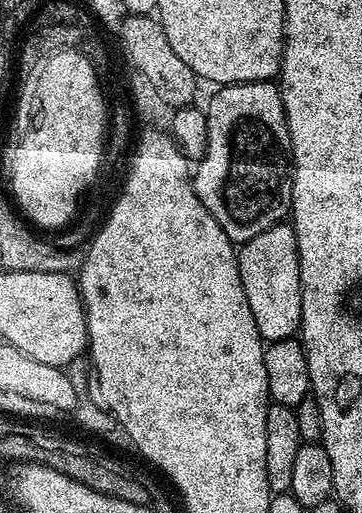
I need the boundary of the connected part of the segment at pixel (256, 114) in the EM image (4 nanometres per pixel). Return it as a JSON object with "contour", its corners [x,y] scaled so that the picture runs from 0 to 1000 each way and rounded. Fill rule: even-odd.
{"contour":[[[635,162],[572,207],[572,290],[541,312],[530,335],[533,366],[561,392],[572,415],[605,431],[616,454],[649,478],[715,462],[727,446],[749,446],[801,417],[809,400],[809,343],[804,339],[804,267],[768,164]]]}

